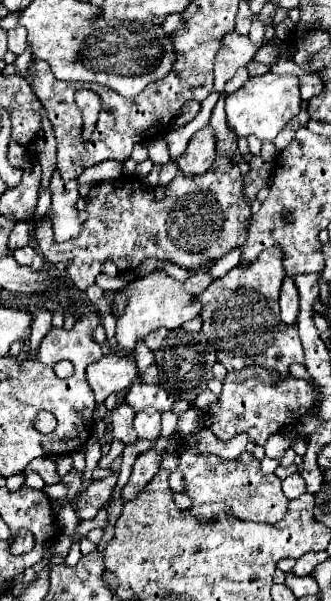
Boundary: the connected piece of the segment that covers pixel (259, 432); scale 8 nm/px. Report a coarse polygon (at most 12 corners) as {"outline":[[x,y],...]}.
{"outline":[[229,373],[211,431],[263,445],[313,409],[303,379]]}

